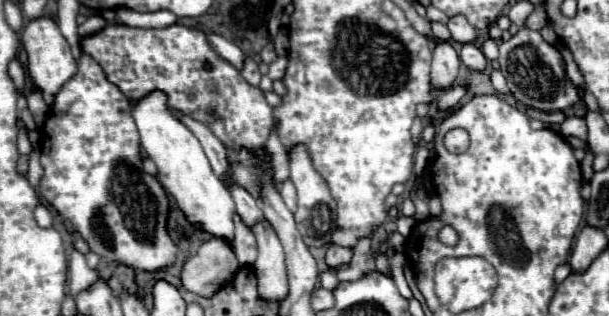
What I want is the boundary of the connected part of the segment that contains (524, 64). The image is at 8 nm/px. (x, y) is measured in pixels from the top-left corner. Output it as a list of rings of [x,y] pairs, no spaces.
[[[521,27],[517,35],[513,35],[509,41],[503,41],[499,45],[499,63],[501,63],[501,73],[507,79],[509,91],[525,107],[553,113],[559,111],[559,107],[569,107],[579,101],[579,91],[565,75],[561,53],[553,45],[545,43],[539,31]]]

